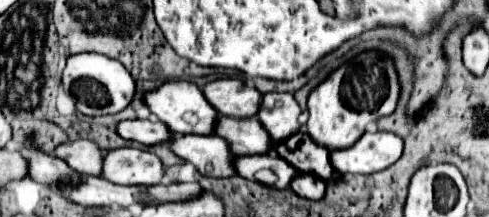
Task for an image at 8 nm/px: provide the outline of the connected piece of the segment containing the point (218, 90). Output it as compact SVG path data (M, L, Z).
M232 78L208 82L202 88L202 92L218 114L232 118L256 116L258 100L262 98L262 94L256 88L244 84L242 80L232 80Z

